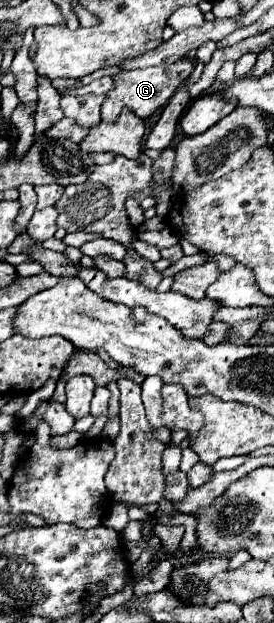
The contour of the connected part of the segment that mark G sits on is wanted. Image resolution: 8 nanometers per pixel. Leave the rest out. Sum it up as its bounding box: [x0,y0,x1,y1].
[101,59,193,121]

